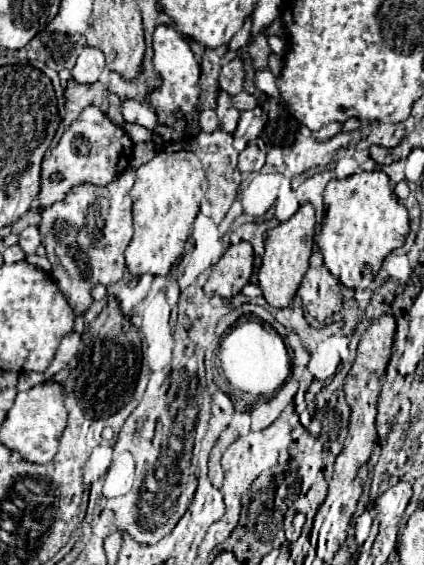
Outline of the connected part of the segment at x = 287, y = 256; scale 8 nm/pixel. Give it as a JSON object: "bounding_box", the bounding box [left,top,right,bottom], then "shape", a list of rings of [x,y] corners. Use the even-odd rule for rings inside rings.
{"bounding_box":[258,204,315,308],"shape":[[[302,204],[290,220],[282,222],[276,228],[266,232],[266,254],[262,258],[262,266],[258,272],[258,280],[260,280],[258,284],[270,306],[286,308],[290,304],[290,300],[294,298],[294,294],[308,270],[308,260],[310,260],[312,246],[314,246],[315,223],[314,206]]]}

